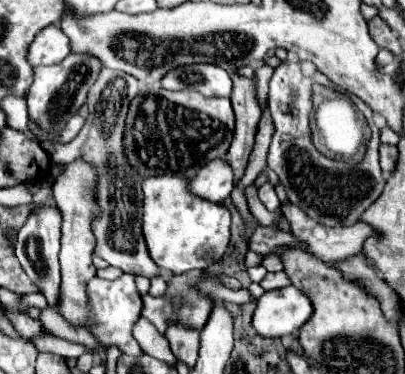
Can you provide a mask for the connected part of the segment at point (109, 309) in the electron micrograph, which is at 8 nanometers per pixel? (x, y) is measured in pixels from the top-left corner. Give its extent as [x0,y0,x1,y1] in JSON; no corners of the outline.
[88,274,143,358]

